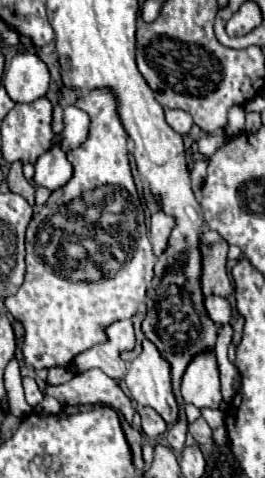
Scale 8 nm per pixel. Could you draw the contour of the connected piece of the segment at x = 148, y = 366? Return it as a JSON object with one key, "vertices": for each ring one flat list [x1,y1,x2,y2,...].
{"vertices":[[143,339,141,345,141,355,135,357,127,367,125,385,133,401,153,407,167,425,173,425,177,421,179,407,171,391,169,363,159,355,157,347,149,339]]}

